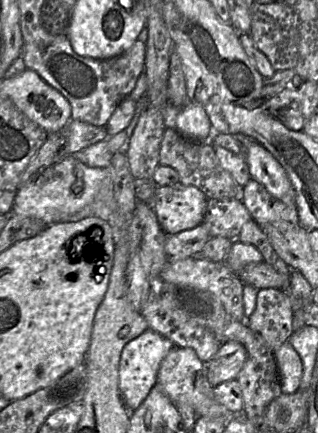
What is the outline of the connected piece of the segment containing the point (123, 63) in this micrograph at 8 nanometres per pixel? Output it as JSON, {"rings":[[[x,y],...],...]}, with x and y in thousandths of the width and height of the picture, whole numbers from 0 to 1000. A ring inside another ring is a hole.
{"rings":[[[214,88],[176,95],[151,106],[113,102],[75,104],[69,136],[82,157],[110,164],[145,192],[182,208],[223,242],[223,275],[299,291],[330,291],[371,240],[406,224],[453,164],[459,99],[431,92],[384,125],[343,136],[292,136],[252,129],[230,115]]]}

